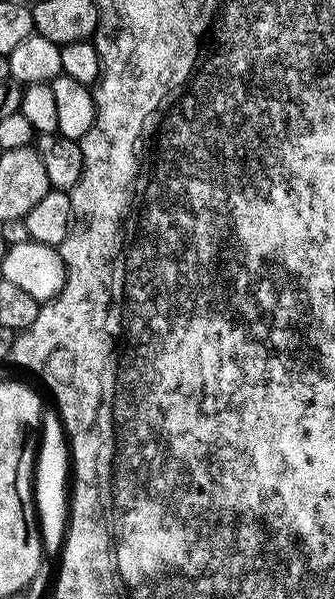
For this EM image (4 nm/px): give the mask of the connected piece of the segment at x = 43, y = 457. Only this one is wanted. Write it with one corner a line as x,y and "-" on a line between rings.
54,407
42,411
42,429
39,435
38,451
34,461
33,497
37,509
38,529
41,532
42,551
58,555
64,545
69,515
69,475
71,472
71,451
67,435
61,425
60,415

